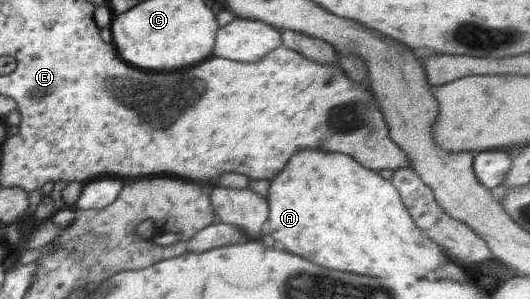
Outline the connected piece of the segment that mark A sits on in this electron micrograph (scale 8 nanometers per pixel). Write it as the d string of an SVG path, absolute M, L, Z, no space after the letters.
M304 149L296 152L287 165L271 179L267 195L269 215L263 226L262 235L270 235L282 248L310 262L348 270L356 274L396 274L398 270L408 272L418 278L435 278L435 269L448 261L441 247L428 238L408 214L401 194L379 171L364 168L355 158L344 153Z

